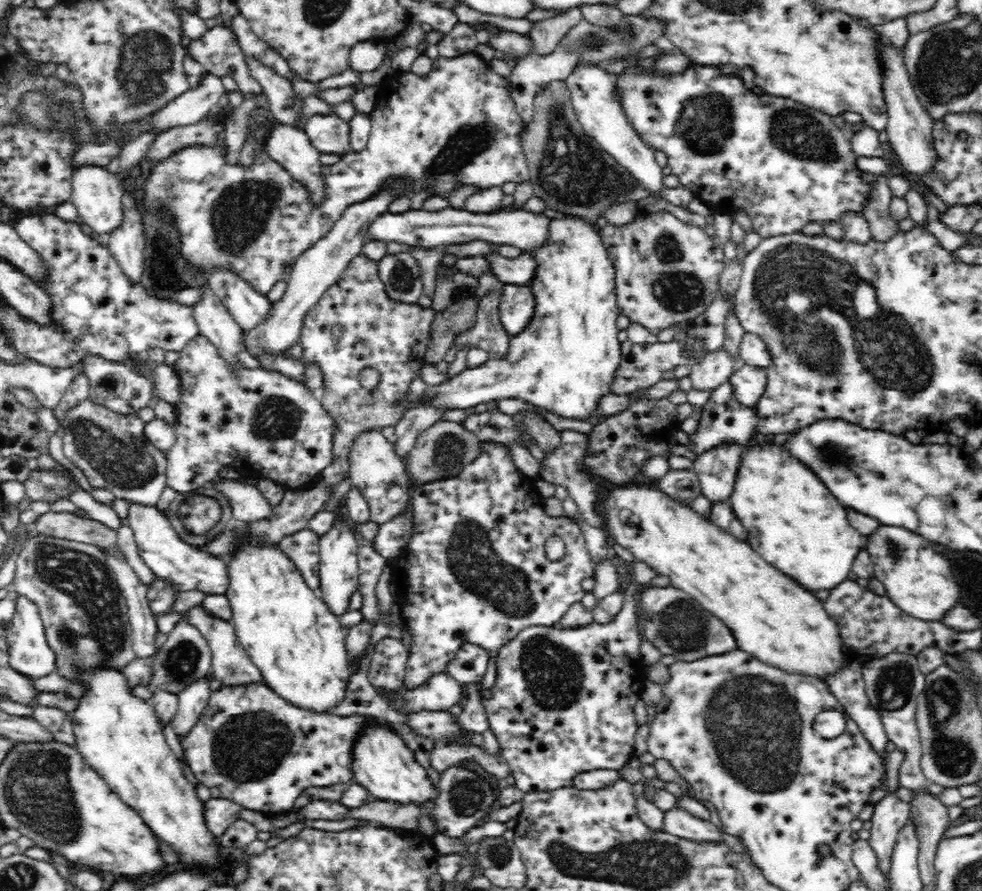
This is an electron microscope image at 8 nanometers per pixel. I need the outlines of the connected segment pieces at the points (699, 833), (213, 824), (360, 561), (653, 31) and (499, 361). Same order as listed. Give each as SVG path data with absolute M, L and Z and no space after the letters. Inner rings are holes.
M674 804L672 808L664 811L662 829L680 836L695 839L718 839L721 831L710 820L698 818L696 814L688 812L684 806Z
M210 797L204 804L204 827L214 837L218 838L228 830L228 827L239 820L241 806L222 797Z
M370 542L359 546L357 552L357 591L361 594L362 614L368 622L372 617L377 616L377 600L375 597L375 588L380 581L380 574L385 566L389 564L389 560L382 556L376 547Z
M627 15L624 24L618 30L608 30L594 24L590 24L586 19L581 20L567 32L558 43L558 46L546 54L532 54L526 56L524 60L517 62L511 74L511 93L516 110L523 115L526 122L532 116L532 102L535 96L544 90L545 85L552 81L564 81L565 76L571 71L572 65L578 59L590 59L590 61L608 62L616 56L622 54L634 54L642 46L654 44L661 36L661 28L657 22L646 20L639 15Z
M563 214L564 216L554 216L554 218L548 218L548 224L546 224L546 234L544 240L538 245L534 245L529 249L522 250L522 255L528 255L528 258L532 259L534 263L534 270L532 270L532 276L528 279L527 287L533 296L533 309L530 318L527 320L524 330L520 330L520 333L514 334L509 338L509 344L504 354L496 357L489 357L486 362L475 368L467 368L460 374L453 377L451 380L444 381L442 384L434 385L431 391L426 391L423 397L436 394L436 402L443 402L444 405L450 405L450 408L467 409L469 412L473 407L481 402L492 403L503 398L521 398L534 405L540 406L554 412L558 415L568 418L587 418L589 410L595 403L595 398L600 393L609 391L608 383L616 365L619 361L619 348L620 340L617 338L619 332L616 324L616 318L621 314L617 303L616 294L616 266L611 256L611 250L608 249L608 245L605 242L603 236L603 229L594 224L594 222L588 222L583 215L578 214Z

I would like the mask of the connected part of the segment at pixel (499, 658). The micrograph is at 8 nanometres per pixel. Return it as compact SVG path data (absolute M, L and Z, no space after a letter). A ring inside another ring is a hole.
M633 581L633 583L628 584L628 587L623 591L623 603L620 610L617 610L608 622L599 623L592 620L584 624L568 626L558 621L549 625L527 626L504 642L496 651L496 680L490 688L492 698L483 700L483 704L487 709L489 726L499 741L501 754L507 758L510 771L515 778L515 785L523 791L572 785L571 776L575 772L590 769L618 770L634 757L636 732L638 732L639 727L638 720L636 720L636 704L641 700L648 667L639 651L640 643L644 638L643 629L640 626L641 615L639 613L641 608L638 605L638 600L636 600L636 589L636 582Z

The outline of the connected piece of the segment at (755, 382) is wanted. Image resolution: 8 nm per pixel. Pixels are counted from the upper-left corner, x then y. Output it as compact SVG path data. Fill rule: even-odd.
M741 362L726 382L731 397L742 406L751 407L763 393L765 369Z

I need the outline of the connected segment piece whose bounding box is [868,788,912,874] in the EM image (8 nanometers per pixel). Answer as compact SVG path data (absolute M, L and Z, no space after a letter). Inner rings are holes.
M884 788L886 794L874 804L874 812L870 818L869 843L876 849L880 857L880 867L884 874L891 868L892 854L896 834L906 818L910 816L912 804L900 799L896 790Z

